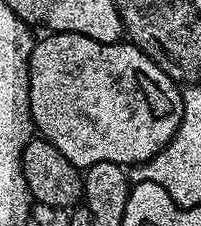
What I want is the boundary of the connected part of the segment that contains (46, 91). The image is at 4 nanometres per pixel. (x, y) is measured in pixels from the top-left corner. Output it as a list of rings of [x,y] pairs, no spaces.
[[[56,31],[44,34],[44,39],[40,38],[34,49],[31,50],[31,60],[29,61],[29,105],[31,106],[31,122],[34,130],[42,138],[51,142],[53,146],[61,151],[69,159],[73,166],[78,169],[86,169],[97,165],[97,161],[113,161],[124,165],[138,165],[148,163],[151,158],[165,145],[171,143],[171,138],[177,133],[177,129],[183,120],[183,91],[180,84],[174,79],[170,79],[160,67],[149,58],[141,49],[137,49],[130,41],[120,41],[117,43],[102,43],[93,41],[93,37],[85,37],[77,33],[68,31]]]

